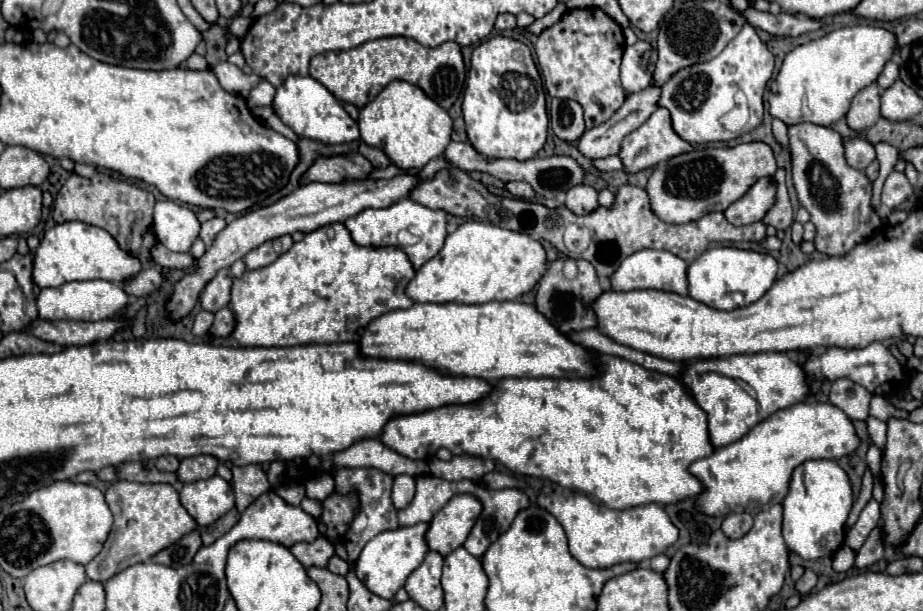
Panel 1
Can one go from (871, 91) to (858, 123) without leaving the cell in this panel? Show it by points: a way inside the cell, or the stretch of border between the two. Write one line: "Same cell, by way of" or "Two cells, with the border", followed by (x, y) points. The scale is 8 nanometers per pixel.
Same cell, by way of (862, 101)

